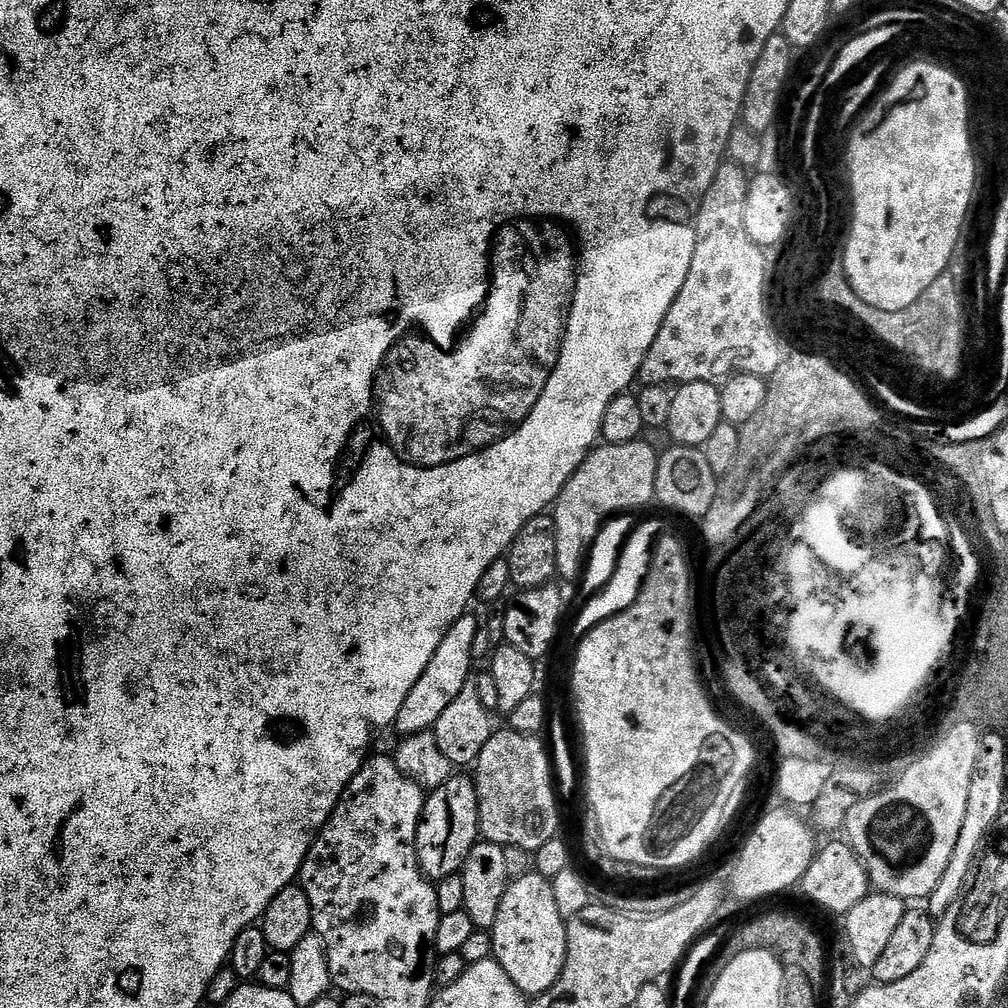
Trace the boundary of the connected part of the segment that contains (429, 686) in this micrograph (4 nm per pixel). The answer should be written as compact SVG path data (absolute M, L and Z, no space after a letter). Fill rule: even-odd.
M472 612L465 613L458 622L451 625L443 642L439 644L434 658L431 659L430 666L415 684L414 690L407 696L394 725L395 731L400 731L402 737L417 736L420 732L433 729L438 718L456 700L458 694L464 692L469 685L472 676L472 673L470 674L472 654L478 634L478 620L473 614Z

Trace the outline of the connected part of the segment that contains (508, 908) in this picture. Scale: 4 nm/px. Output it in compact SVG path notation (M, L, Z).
M529 871L529 876L522 880L513 879L509 883L504 901L500 903L500 912L496 915L494 929L494 956L502 967L510 974L510 978L525 997L540 996L552 987L561 983L565 965L568 963L568 927L565 913L560 911L556 900L556 889L553 881L537 871Z

